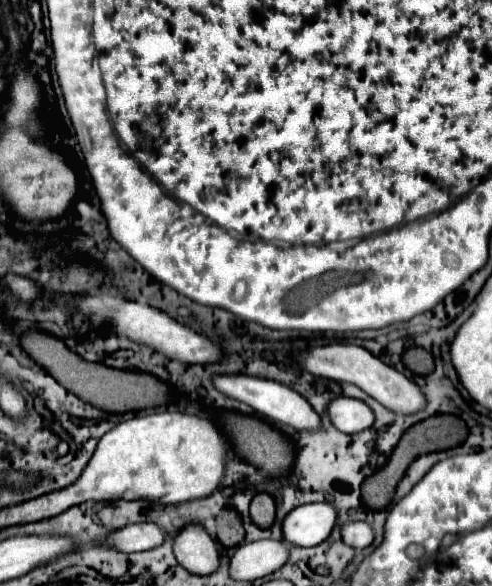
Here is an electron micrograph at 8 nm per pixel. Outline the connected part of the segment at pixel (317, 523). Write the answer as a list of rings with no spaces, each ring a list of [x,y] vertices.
[[[303,504],[283,520],[283,536],[295,546],[317,546],[329,538],[335,522],[337,510],[333,504]]]

